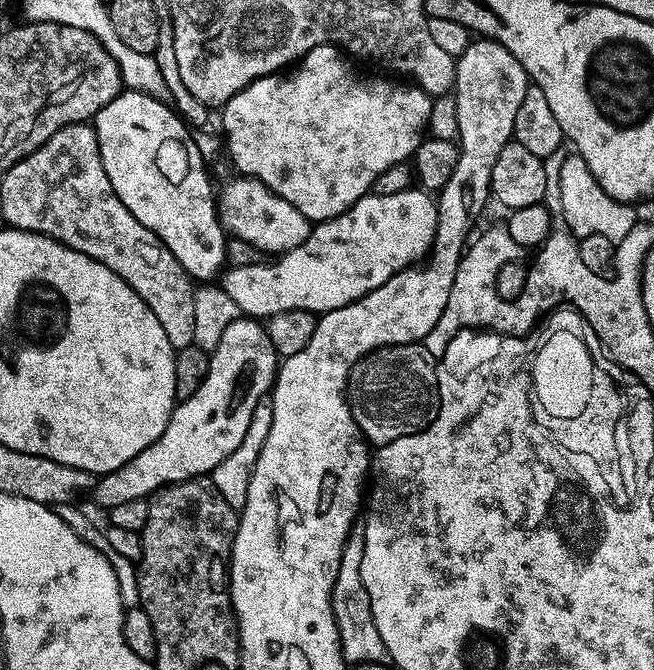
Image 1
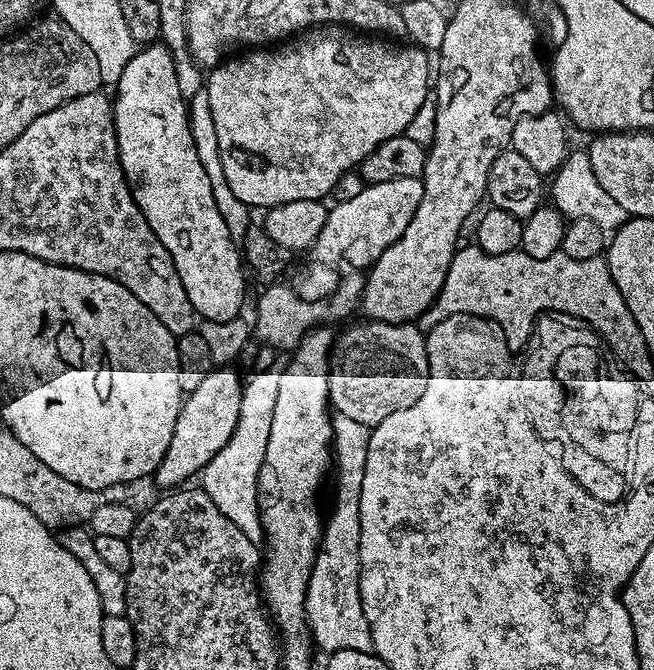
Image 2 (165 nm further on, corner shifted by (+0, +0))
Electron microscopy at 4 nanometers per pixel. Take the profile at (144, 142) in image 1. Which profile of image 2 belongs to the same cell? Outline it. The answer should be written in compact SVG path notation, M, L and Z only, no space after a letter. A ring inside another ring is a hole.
M162 42L141 47L134 58L126 62L126 70L122 70L122 78L115 84L114 92L116 96L112 117L116 127L120 165L138 210L146 218L150 230L154 230L158 242L166 246L178 278L182 278L182 286L186 286L186 295L190 297L197 317L201 321L212 320L216 324L227 324L237 319L241 315L240 307L244 304L244 276L246 280L242 252L226 228L226 222L214 202L214 190L210 190L210 178L206 178L206 170L198 158L192 128L188 124L190 108L182 90L178 90L174 58L168 47Z

